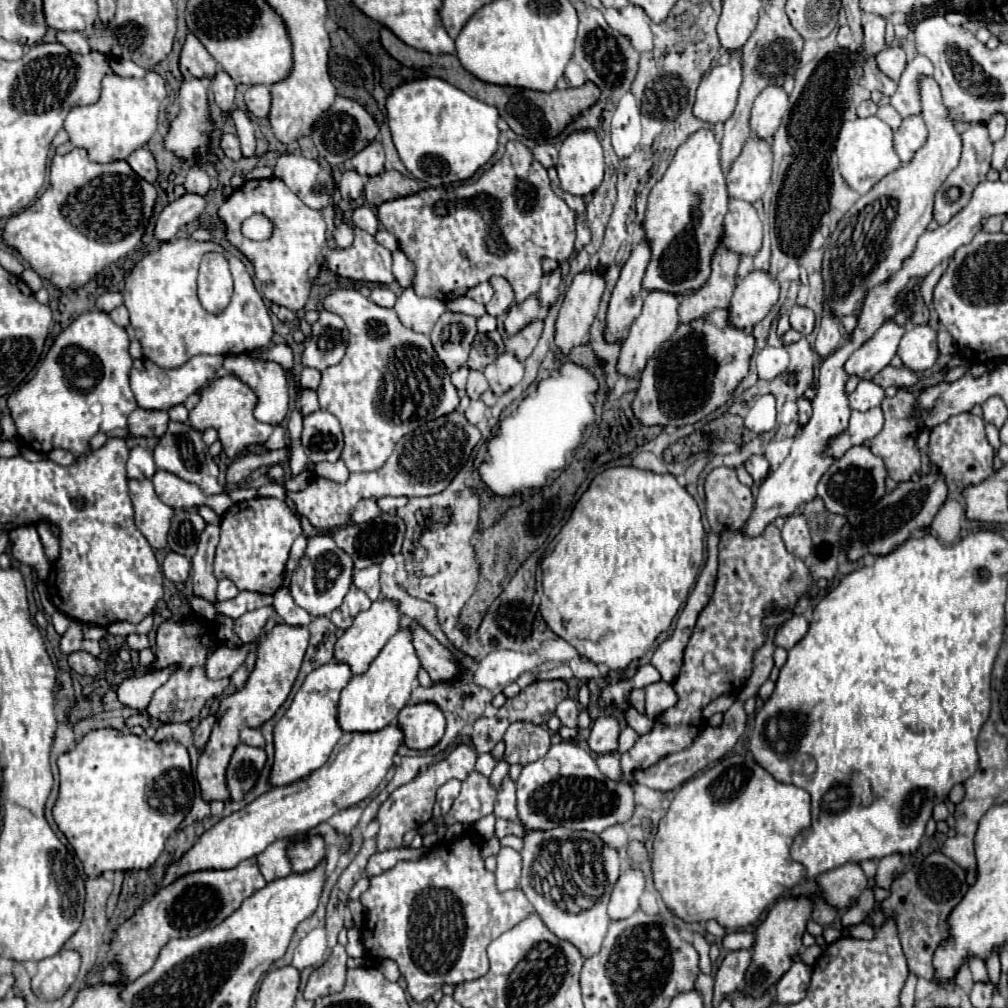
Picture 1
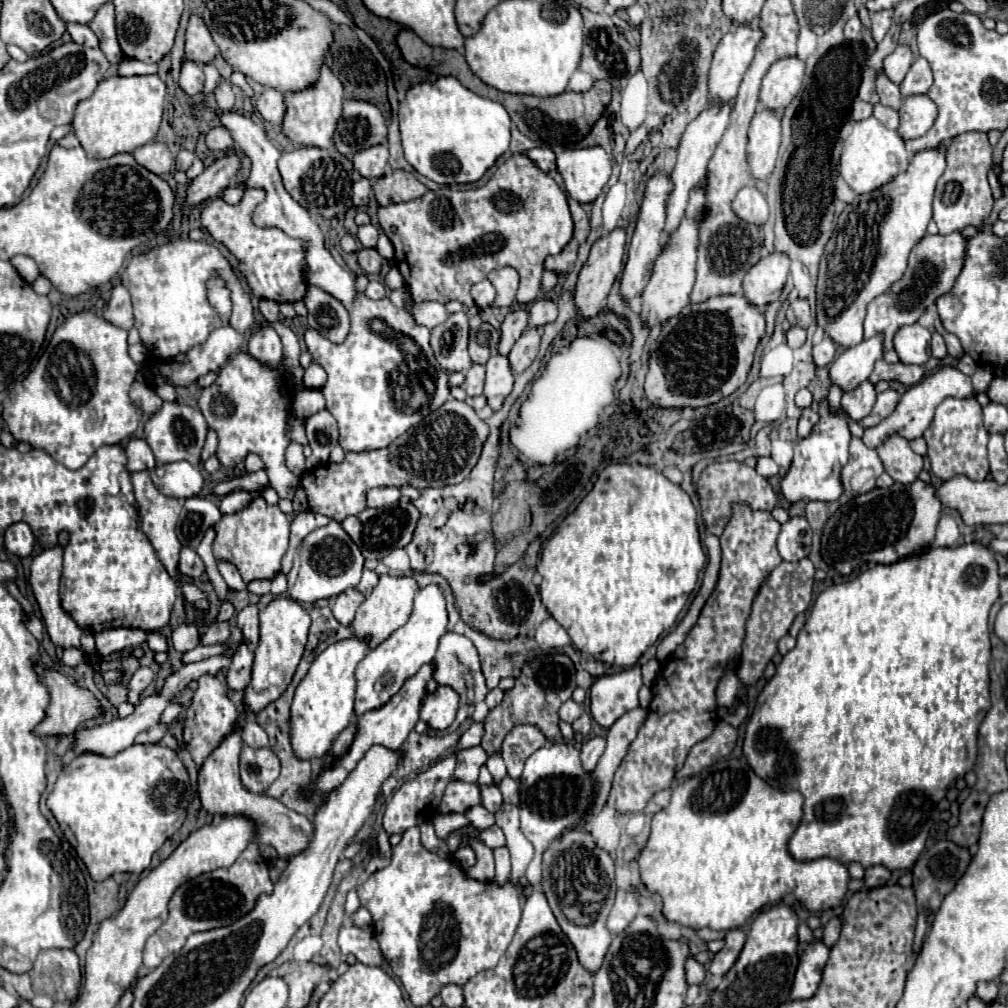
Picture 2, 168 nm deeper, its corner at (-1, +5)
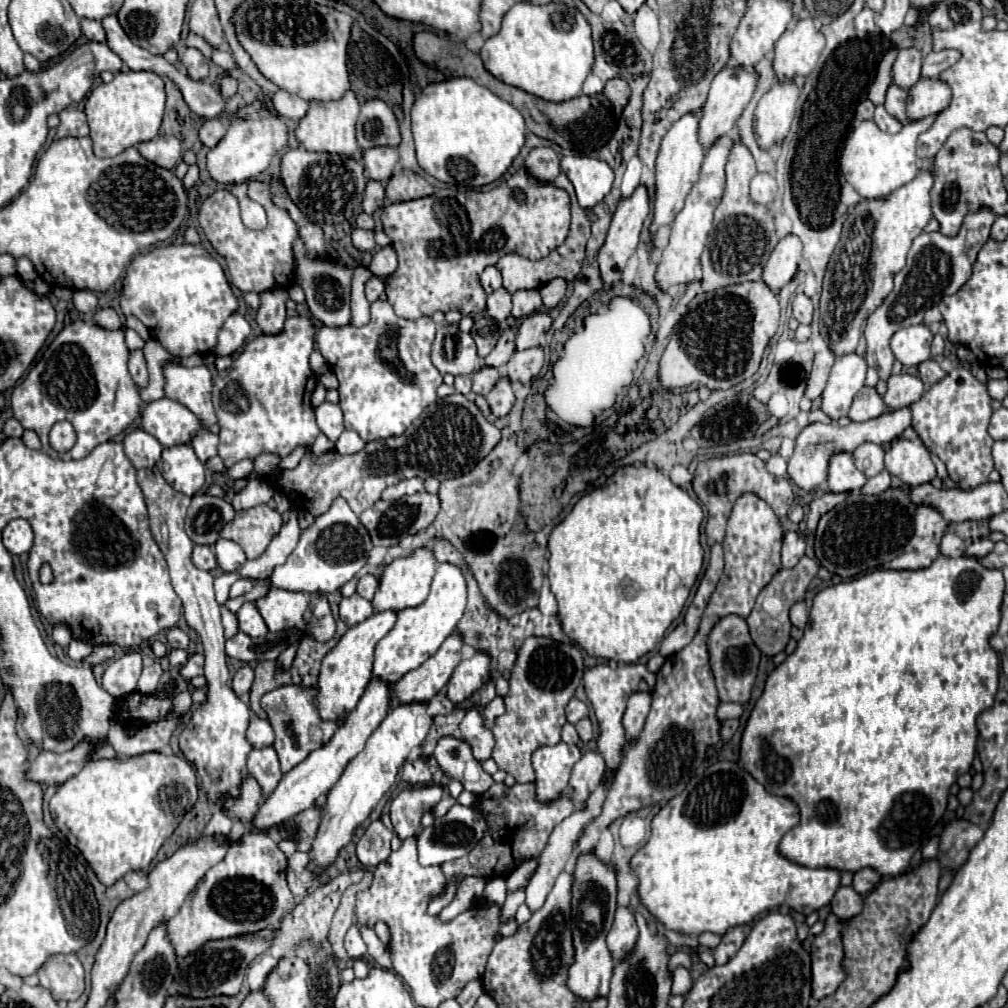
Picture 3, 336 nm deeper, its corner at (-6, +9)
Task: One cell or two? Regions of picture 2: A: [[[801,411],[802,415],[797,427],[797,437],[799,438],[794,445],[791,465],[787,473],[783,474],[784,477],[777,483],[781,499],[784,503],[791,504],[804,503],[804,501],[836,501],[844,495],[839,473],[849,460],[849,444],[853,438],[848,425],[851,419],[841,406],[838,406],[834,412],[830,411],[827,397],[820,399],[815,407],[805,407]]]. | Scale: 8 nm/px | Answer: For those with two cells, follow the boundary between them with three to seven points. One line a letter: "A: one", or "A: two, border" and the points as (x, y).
A: two, border (815, 406), (818, 418), (810, 427), (809, 432), (799, 438)

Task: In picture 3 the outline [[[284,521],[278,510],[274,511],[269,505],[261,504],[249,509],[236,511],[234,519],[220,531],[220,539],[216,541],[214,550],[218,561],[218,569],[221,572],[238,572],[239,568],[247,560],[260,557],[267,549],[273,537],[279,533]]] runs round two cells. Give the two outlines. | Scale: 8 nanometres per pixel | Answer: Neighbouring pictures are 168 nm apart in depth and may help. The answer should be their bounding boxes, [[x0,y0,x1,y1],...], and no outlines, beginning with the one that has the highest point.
[[220,504,283,560],[214,538,247,572]]

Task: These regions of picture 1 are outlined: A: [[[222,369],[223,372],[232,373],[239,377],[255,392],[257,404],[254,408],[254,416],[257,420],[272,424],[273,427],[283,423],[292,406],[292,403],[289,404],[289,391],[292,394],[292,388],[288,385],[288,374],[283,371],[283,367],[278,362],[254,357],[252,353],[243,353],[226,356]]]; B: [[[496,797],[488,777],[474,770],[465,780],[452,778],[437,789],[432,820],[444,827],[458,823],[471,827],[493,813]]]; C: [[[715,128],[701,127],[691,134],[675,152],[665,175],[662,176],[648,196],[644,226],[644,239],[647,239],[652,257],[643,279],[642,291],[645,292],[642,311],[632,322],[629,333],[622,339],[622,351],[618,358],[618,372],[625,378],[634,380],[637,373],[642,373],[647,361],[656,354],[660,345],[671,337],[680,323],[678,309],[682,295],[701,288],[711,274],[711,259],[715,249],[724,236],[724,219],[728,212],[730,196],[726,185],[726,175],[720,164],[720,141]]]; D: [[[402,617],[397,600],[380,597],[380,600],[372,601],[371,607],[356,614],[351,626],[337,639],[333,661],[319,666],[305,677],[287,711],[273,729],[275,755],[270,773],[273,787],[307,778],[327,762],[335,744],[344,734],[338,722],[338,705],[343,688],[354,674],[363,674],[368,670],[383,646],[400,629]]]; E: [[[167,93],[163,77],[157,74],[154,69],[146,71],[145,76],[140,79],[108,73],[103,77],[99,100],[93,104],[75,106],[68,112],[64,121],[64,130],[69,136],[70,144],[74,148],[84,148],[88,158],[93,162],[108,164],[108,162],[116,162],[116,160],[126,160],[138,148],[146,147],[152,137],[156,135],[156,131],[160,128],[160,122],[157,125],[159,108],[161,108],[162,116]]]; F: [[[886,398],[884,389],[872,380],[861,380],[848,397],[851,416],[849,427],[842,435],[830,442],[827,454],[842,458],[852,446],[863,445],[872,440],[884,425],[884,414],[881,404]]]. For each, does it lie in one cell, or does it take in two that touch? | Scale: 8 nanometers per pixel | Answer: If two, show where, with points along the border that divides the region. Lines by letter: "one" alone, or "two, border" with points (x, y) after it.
A: one
B: two, border (462, 781), (458, 793), (448, 810), (441, 817), (440, 822)
C: two, border (645, 293), (651, 289), (661, 288), (666, 291), (678, 292), (681, 295)
D: two, border (334, 659), (344, 661), (353, 674)
E: one
F: two, border (880, 407), (875, 406), (865, 411), (857, 409), (852, 411)

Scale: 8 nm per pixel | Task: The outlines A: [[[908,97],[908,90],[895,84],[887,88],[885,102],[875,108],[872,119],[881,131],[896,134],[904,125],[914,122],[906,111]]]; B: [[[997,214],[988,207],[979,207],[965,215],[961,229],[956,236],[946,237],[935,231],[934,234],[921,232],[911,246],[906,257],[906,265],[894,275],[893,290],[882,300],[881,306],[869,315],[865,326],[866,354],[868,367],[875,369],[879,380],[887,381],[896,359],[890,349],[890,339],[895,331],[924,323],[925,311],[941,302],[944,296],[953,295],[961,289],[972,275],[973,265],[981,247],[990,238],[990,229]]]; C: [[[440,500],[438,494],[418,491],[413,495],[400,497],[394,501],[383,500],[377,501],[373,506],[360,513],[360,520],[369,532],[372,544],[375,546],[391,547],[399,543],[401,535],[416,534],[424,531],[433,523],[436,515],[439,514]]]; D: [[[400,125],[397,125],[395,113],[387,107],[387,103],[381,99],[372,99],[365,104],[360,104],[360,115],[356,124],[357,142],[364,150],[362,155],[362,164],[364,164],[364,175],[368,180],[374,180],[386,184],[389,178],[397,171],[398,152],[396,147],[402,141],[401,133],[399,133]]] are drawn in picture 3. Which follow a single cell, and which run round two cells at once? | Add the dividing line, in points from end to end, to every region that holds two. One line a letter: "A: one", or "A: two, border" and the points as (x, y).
A: two, border (883, 104), (884, 108), (903, 126)
B: one
C: one
D: two, border (395, 147), (378, 145), (370, 146), (364, 150)

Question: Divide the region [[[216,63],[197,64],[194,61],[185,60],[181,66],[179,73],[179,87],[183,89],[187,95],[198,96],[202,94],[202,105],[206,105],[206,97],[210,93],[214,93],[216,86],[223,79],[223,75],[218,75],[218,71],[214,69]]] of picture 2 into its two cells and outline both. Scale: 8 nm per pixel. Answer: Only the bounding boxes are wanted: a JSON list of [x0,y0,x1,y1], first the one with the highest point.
[[178,60,205,96],[201,62,223,105]]

